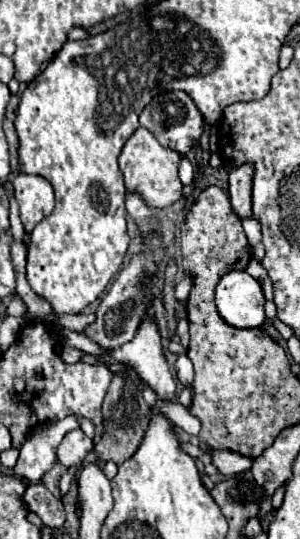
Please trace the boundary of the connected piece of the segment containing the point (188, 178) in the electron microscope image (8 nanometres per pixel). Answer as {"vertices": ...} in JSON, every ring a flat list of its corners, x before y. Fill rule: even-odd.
{"vertices":[[180,158,178,172,180,172,180,180,182,180,182,184,184,184,184,186,190,186,192,180,194,180,194,168,192,168,192,164,188,162,188,158]]}

